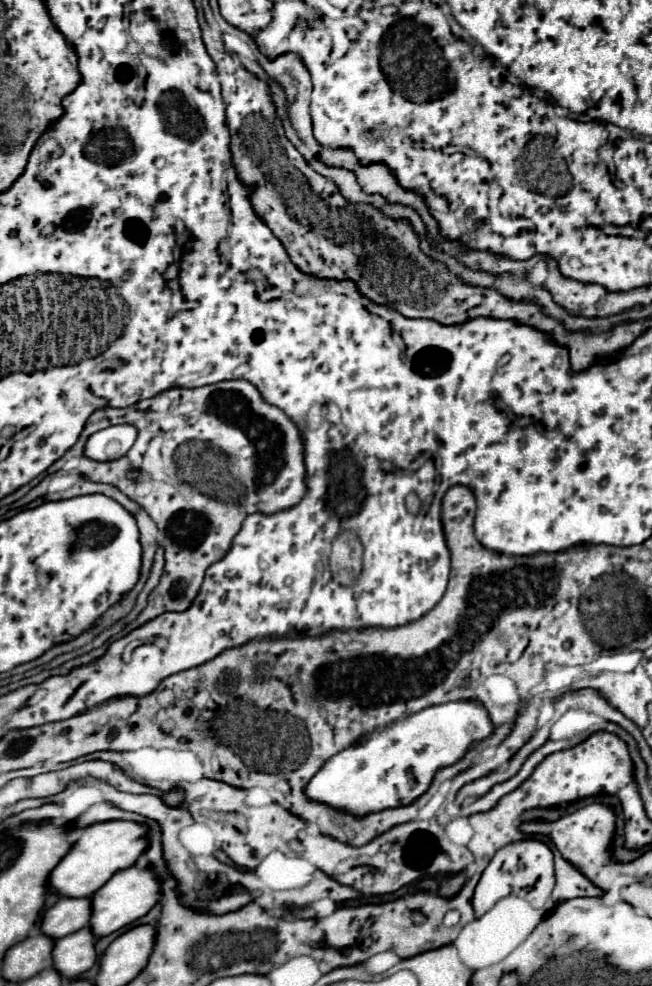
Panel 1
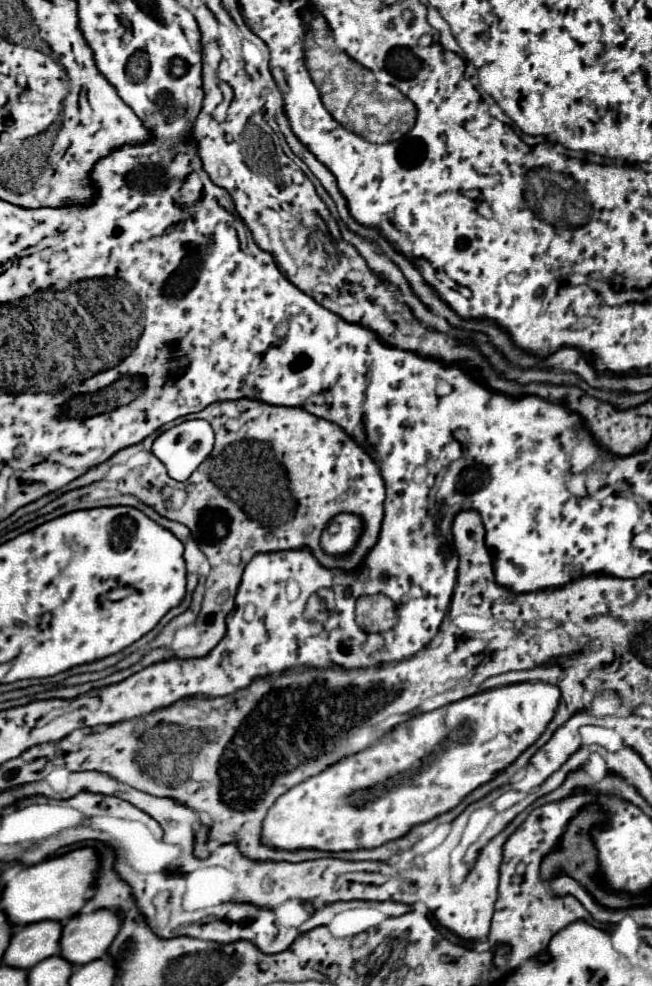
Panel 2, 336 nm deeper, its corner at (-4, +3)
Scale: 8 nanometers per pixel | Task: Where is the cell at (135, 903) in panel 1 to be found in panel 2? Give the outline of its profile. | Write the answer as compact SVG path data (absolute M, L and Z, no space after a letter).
M108 910L74 916L62 924L60 956L76 966L102 958L116 938L116 926L120 926L116 914L108 914Z

